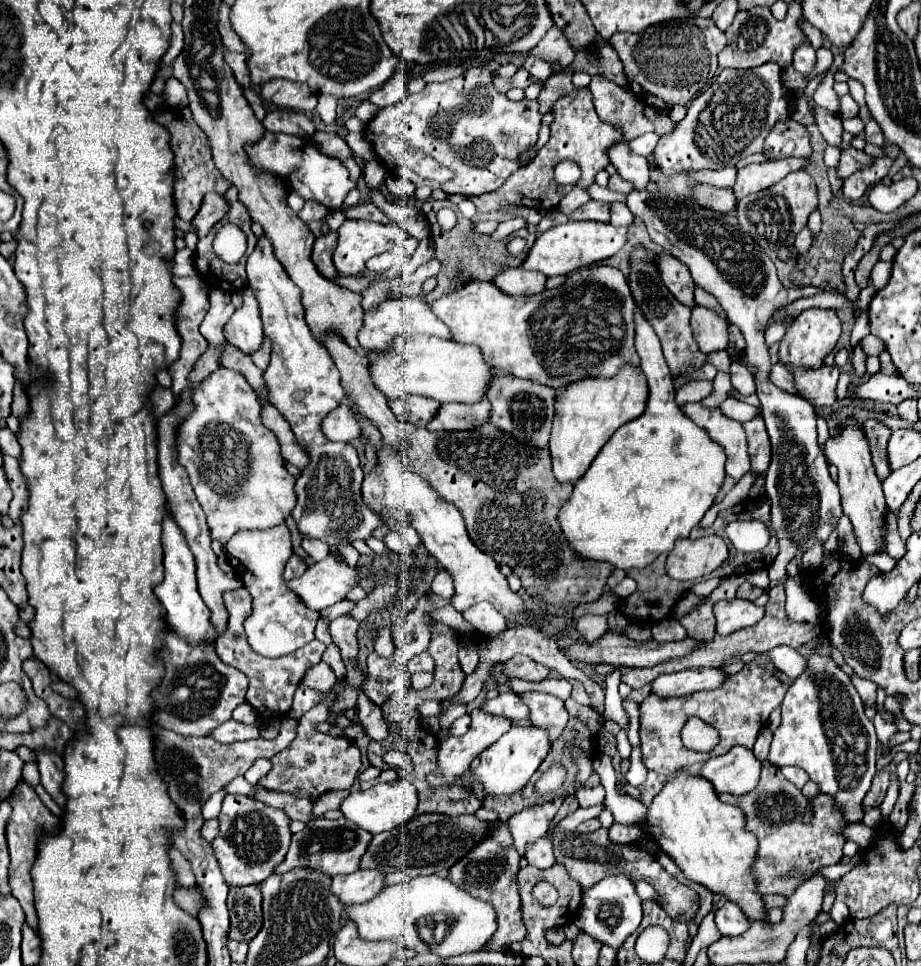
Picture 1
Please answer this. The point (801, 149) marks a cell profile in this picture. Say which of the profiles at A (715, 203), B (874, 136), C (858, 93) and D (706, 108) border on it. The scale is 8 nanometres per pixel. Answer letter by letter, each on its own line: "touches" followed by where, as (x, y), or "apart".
A: apart
B: apart
C: apart
D: touches (771, 131)

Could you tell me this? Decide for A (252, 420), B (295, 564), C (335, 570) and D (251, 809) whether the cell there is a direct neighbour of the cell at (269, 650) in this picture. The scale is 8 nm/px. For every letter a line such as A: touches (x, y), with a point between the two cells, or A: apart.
A: touches (253, 529)
B: touches (283, 566)
C: touches (298, 598)
D: apart

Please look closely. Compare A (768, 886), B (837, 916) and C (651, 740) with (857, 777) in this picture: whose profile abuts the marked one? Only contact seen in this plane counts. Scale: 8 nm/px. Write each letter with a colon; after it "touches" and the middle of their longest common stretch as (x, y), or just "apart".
A: touches (834, 806)
B: apart
C: touches (786, 692)

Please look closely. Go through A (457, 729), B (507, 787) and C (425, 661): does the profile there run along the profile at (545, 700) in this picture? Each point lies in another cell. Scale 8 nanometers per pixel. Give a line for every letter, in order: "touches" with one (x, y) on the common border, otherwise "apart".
A: apart
B: touches (545, 730)
C: apart

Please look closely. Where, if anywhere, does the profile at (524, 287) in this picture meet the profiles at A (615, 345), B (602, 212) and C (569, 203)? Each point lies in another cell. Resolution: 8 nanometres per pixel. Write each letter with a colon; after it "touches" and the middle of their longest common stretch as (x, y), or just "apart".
A: touches (514, 295)
B: apart
C: apart

